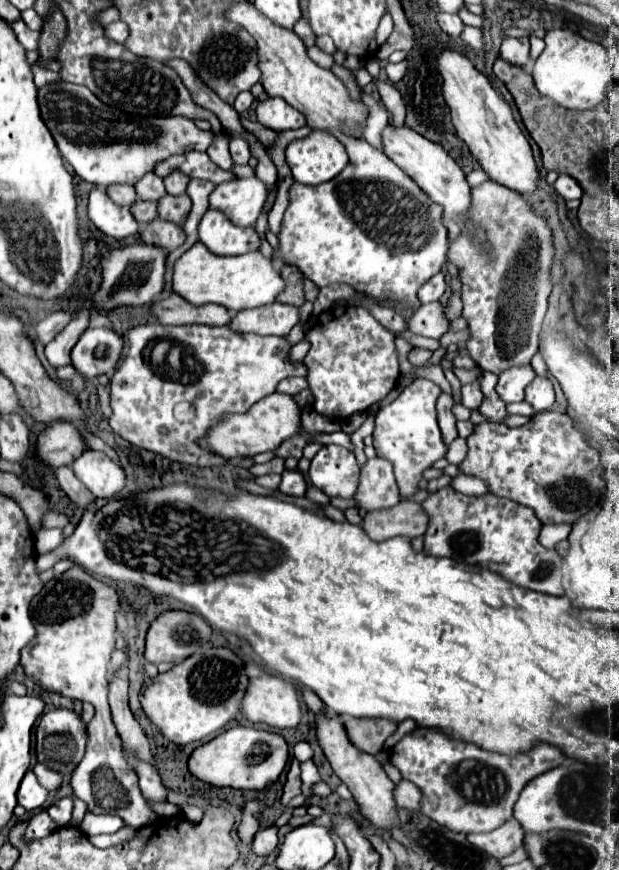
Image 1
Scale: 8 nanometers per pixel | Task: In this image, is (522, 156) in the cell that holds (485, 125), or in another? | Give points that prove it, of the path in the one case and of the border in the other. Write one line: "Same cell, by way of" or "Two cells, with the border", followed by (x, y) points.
Same cell, by way of (501, 149)

